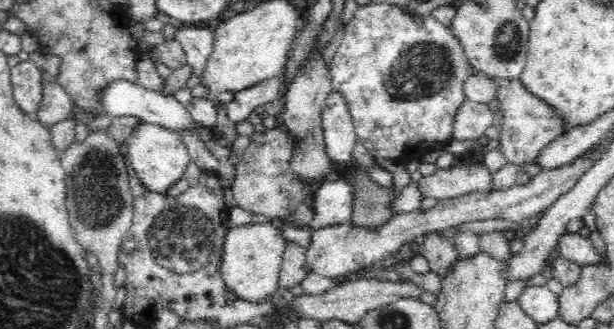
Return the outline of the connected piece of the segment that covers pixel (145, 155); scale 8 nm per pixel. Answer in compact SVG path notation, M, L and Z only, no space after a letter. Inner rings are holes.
M141 122L127 143L127 163L131 164L146 189L154 193L166 195L169 187L173 187L183 177L192 162L183 136L157 124Z

